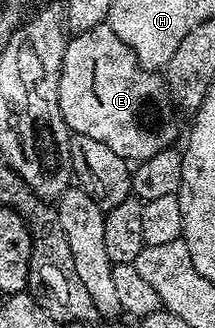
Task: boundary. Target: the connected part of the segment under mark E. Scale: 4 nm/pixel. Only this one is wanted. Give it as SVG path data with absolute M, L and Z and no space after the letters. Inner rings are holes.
M106 23L68 40L59 80L59 106L72 134L98 139L128 163L144 161L176 144L179 125L171 118L173 102L166 80L158 72L144 69ZM154 121L155 133L151 130Z

